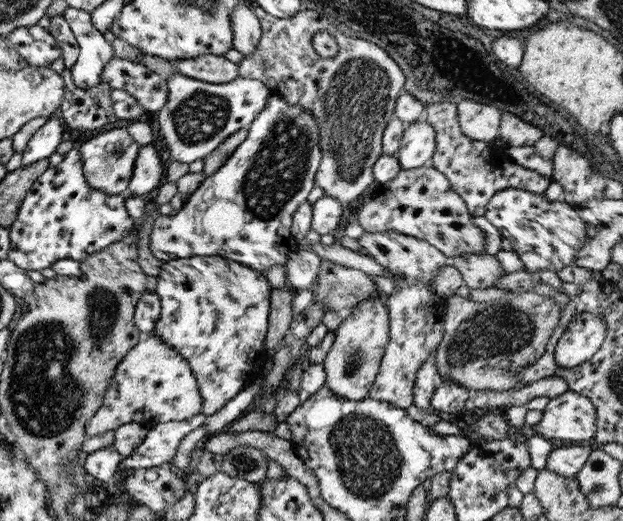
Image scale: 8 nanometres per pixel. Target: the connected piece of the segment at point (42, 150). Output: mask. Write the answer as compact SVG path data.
M54 114L33 133L22 151L22 166L50 157L50 154L55 152L65 130L65 126L61 123L61 119Z

